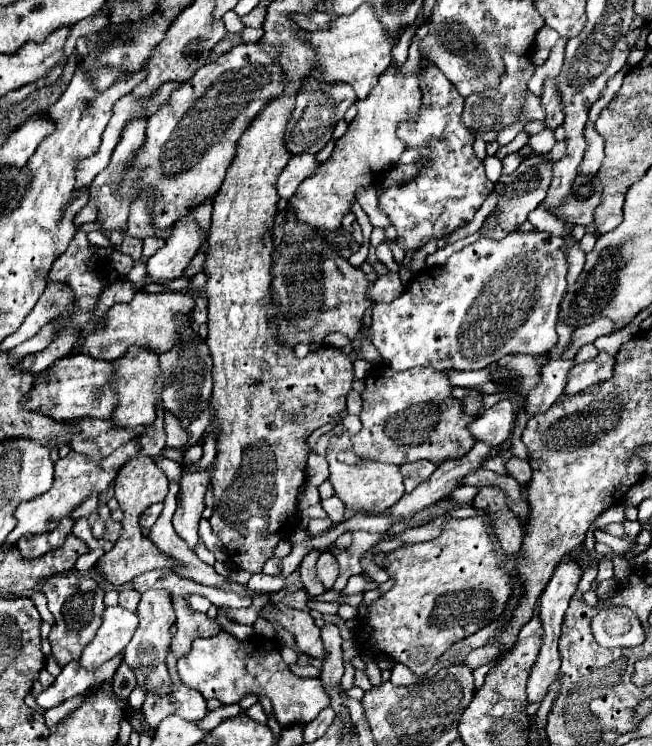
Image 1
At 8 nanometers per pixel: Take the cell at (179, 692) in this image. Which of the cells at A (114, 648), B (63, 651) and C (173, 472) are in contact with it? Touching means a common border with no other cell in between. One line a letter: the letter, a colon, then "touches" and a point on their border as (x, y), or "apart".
A: apart
B: apart
C: apart

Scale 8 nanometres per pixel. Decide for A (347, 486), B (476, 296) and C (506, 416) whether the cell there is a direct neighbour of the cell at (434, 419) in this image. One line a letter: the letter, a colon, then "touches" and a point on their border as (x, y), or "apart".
A: touches (381, 461)
B: touches (414, 367)
C: touches (469, 430)

